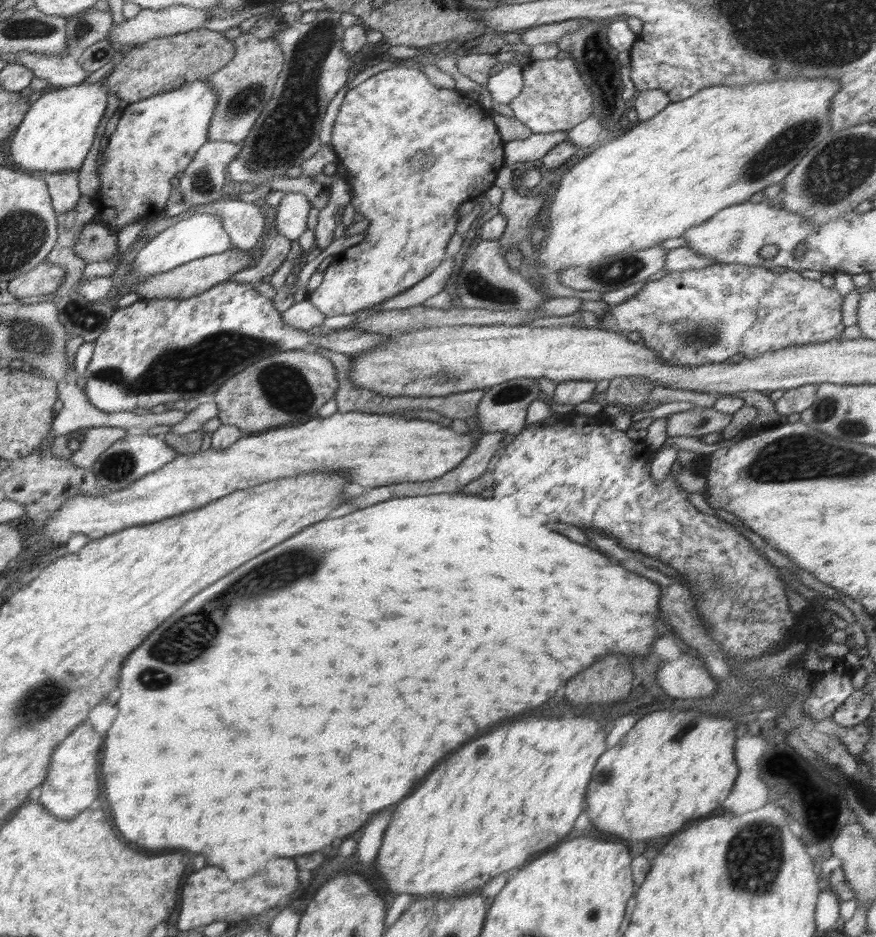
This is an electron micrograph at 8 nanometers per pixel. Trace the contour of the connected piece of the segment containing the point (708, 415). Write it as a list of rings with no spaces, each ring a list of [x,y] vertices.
[[[695,406],[686,412],[676,412],[668,416],[666,434],[673,436],[692,436],[701,438],[706,434],[722,433],[733,416],[716,412],[712,407]]]

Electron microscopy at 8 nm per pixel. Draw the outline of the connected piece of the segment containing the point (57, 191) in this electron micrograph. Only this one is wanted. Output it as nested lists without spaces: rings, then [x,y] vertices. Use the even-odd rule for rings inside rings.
[[[78,170],[64,172],[34,171],[26,172],[30,176],[42,177],[48,185],[48,193],[51,196],[54,209],[57,210],[58,218],[72,210],[80,200],[81,194],[78,189]]]

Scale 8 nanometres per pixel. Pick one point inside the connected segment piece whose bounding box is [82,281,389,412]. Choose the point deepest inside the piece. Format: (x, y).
(154, 351)

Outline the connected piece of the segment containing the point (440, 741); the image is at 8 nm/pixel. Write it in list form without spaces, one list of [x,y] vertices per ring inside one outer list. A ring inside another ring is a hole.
[[[458,492],[393,498],[342,518],[326,518],[311,524],[198,592],[160,624],[158,632],[142,648],[136,648],[138,652],[130,654],[121,668],[118,716],[108,730],[99,772],[122,836],[150,850],[188,848],[196,852],[194,836],[198,834],[198,854],[206,854],[212,860],[208,864],[214,864],[216,852],[226,854],[220,856],[230,858],[224,860],[226,872],[232,870],[232,880],[240,882],[274,858],[310,854],[330,846],[336,838],[354,834],[382,808],[400,802],[444,756],[488,732],[492,726],[542,706],[554,696],[558,686],[566,684],[598,658],[606,654],[646,656],[652,642],[660,636],[656,622],[664,621],[658,612],[660,585],[546,528],[534,524],[534,520],[522,520],[518,512],[500,508],[496,498],[480,498],[480,494]],[[470,500],[474,500],[474,516],[470,516]]]

